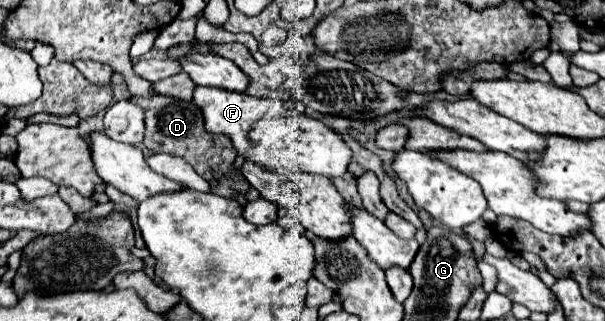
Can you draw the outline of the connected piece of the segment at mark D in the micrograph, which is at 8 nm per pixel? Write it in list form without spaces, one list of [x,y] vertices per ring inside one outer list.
[[[150,89],[150,97],[130,97],[146,113],[146,137],[144,145],[154,153],[172,153],[184,157],[198,175],[206,181],[222,177],[238,177],[234,173],[236,151],[228,137],[210,135],[204,131],[204,119],[200,109],[192,101],[178,101],[176,97],[166,97]]]

